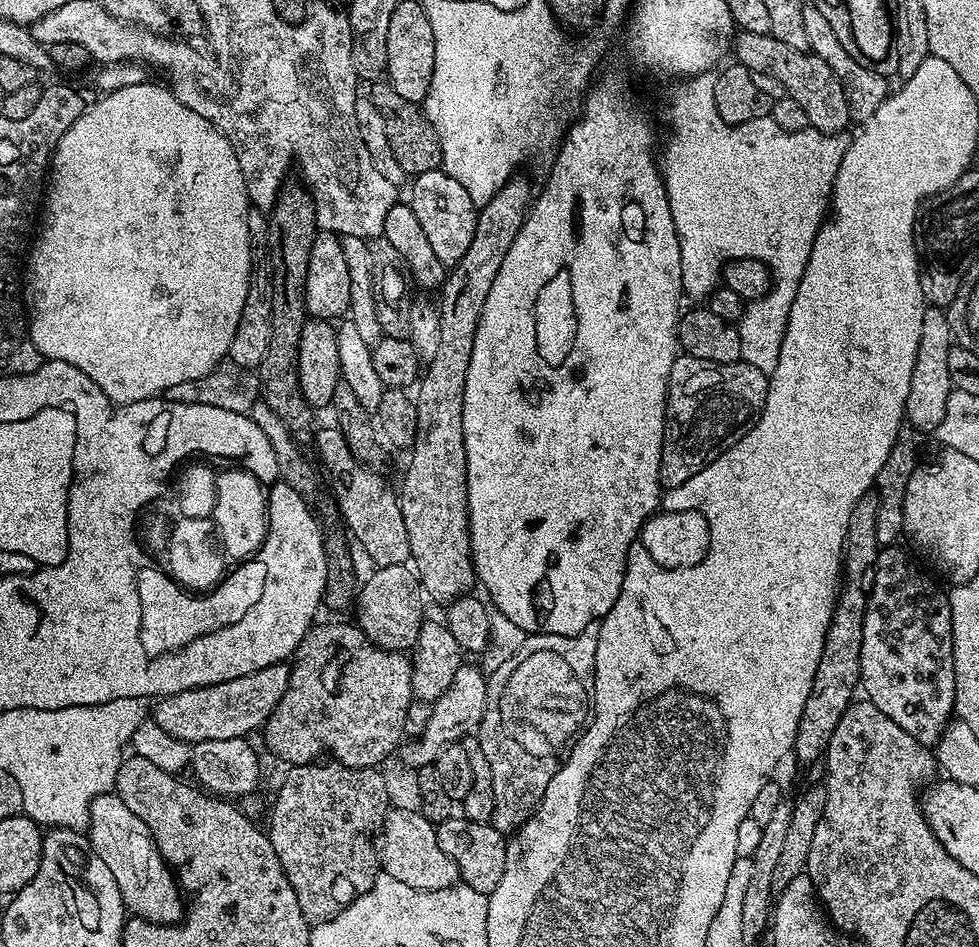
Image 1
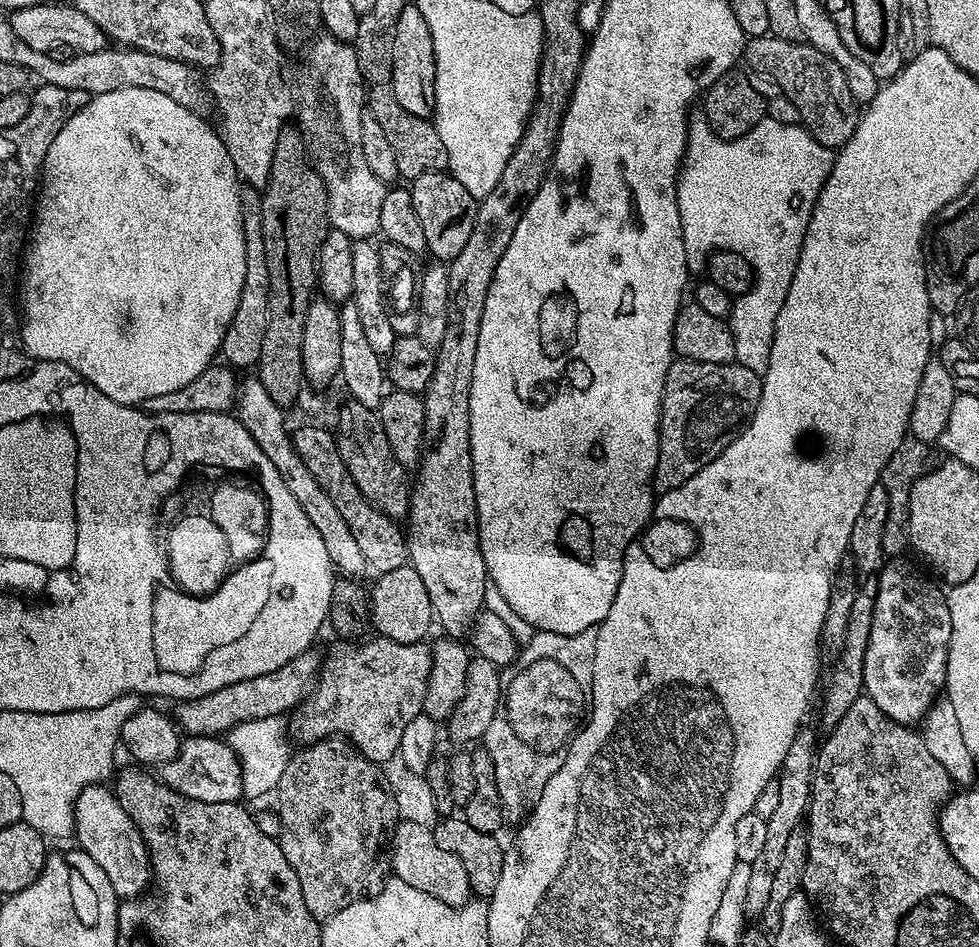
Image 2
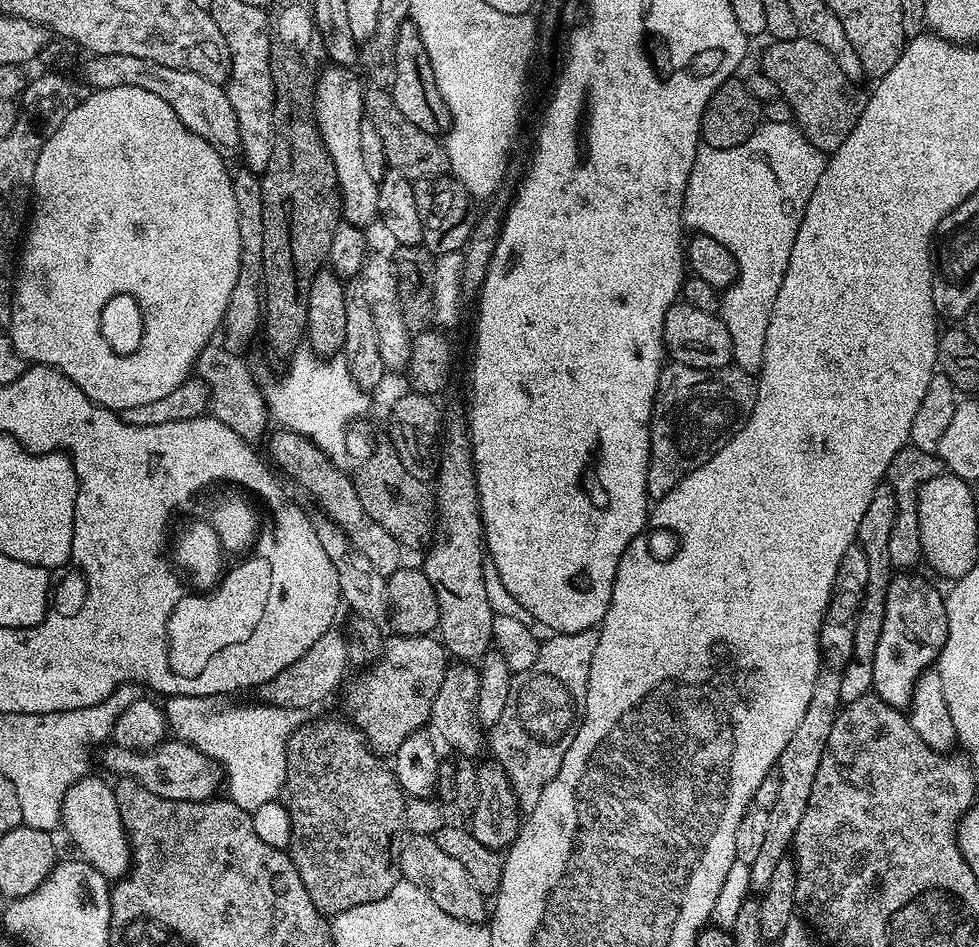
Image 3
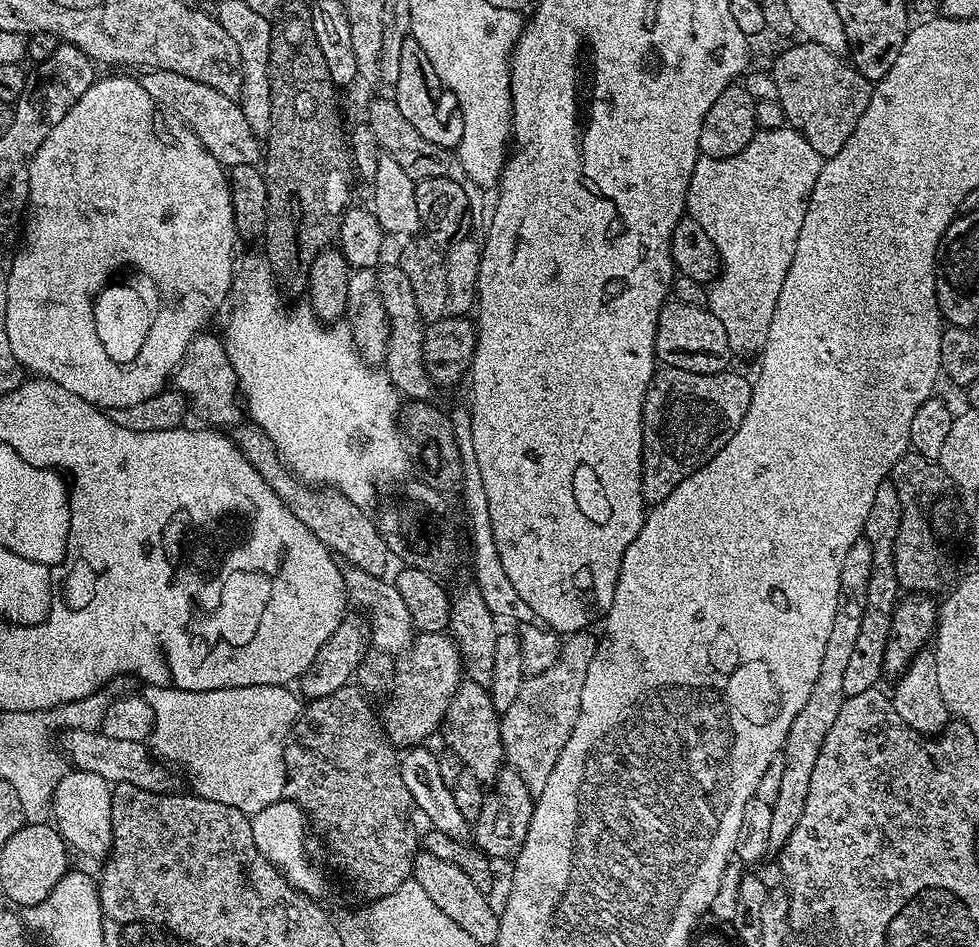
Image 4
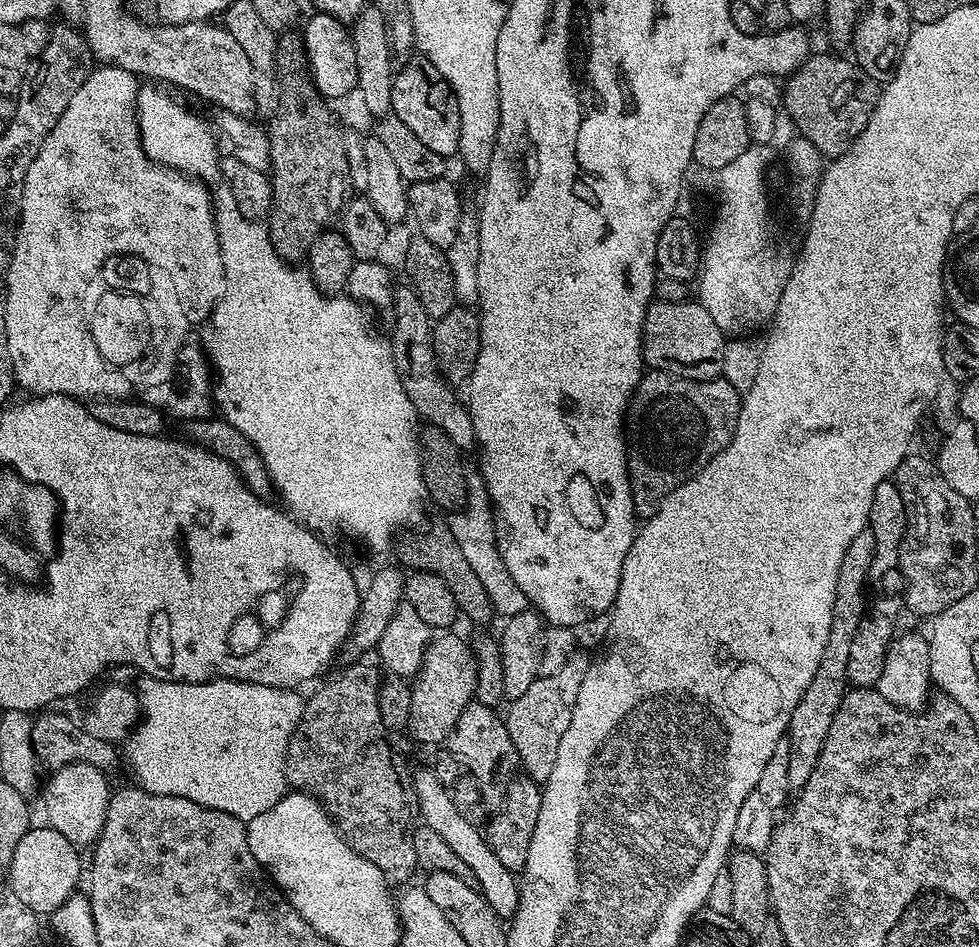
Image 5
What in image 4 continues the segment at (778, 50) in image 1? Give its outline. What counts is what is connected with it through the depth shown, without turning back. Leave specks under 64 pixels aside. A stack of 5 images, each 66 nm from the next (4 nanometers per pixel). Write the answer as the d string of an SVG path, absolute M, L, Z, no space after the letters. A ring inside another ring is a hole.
M805 40L799 41L799 43L788 47L770 65L774 86L778 86L776 99L782 106L785 121L800 132L821 157L828 159L840 151L850 134L854 132L858 119L865 113L866 106L869 105L874 86L841 55L826 50L824 46L818 46L817 43L810 43Z

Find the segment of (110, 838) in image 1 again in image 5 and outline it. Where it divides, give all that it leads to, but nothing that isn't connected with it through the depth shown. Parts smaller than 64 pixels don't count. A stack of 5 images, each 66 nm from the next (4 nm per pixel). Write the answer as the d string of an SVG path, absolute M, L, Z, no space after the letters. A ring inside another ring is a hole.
M67 764L51 773L44 788L44 816L47 827L58 830L62 838L77 846L95 845L106 822L106 806L110 795L109 777L94 766Z

